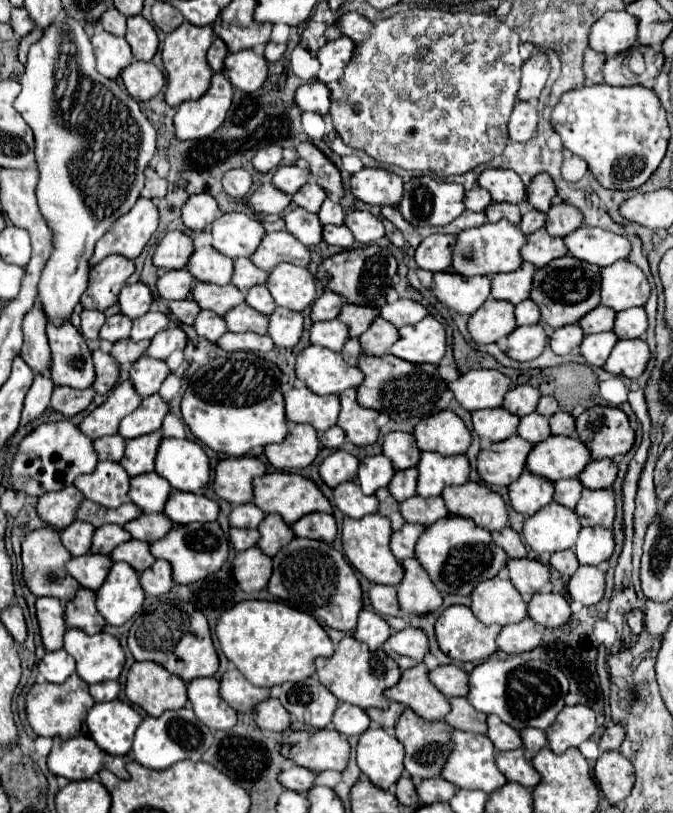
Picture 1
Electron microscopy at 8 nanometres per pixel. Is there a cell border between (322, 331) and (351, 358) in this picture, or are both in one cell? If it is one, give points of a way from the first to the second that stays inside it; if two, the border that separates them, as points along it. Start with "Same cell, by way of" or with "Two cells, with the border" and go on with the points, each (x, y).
Two cells, with the border (340, 352), (343, 349), (344, 343), (350, 337)

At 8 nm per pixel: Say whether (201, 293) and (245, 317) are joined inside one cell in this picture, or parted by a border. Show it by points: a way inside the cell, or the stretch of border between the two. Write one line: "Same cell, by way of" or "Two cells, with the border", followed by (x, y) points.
Two cells, with the border (222, 317), (229, 310), (231, 310), (231, 308), (234, 308), (239, 304), (245, 303)

